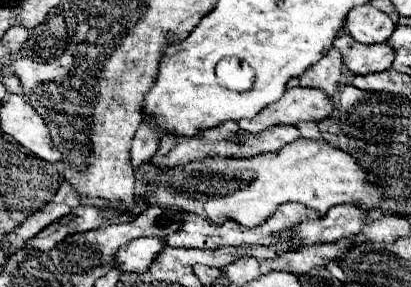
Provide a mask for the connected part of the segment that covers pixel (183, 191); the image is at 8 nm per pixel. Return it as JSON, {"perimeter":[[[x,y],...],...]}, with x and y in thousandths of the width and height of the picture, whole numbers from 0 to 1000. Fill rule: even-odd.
{"perimeter":[[[740,477],[691,505],[672,533],[637,533],[637,540],[603,547],[603,554],[501,554],[501,561],[457,568],[448,582],[423,582],[418,596],[394,596],[375,631],[375,659],[380,666],[370,666],[365,714],[443,728],[457,742],[506,756],[521,777],[535,777],[550,763],[574,763],[594,791],[623,791],[623,784],[642,777],[676,714],[701,707],[701,700],[735,707],[749,728],[764,728],[774,742],[774,756],[788,756],[808,721],[832,714],[832,707],[871,714],[881,735],[905,735],[905,728],[920,728],[925,707],[939,693],[934,659],[925,645],[895,631],[891,596],[852,533],[803,505],[788,484],[759,491],[759,484],[740,484]]]}

